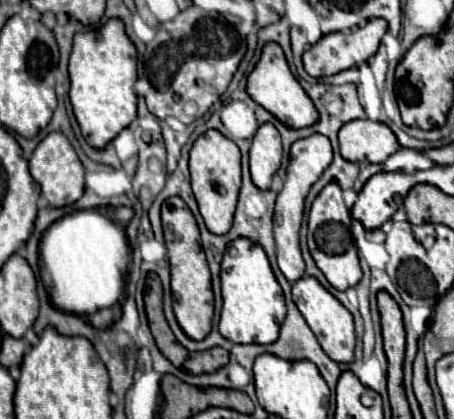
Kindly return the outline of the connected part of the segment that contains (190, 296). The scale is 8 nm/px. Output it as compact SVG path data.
M173 196L165 200L161 208L163 218L163 234L165 246L171 262L171 290L173 290L173 312L177 316L179 326L191 340L203 340L212 329L214 296L211 290L211 272L205 260L205 252L199 242L197 222L187 208L187 204Z

